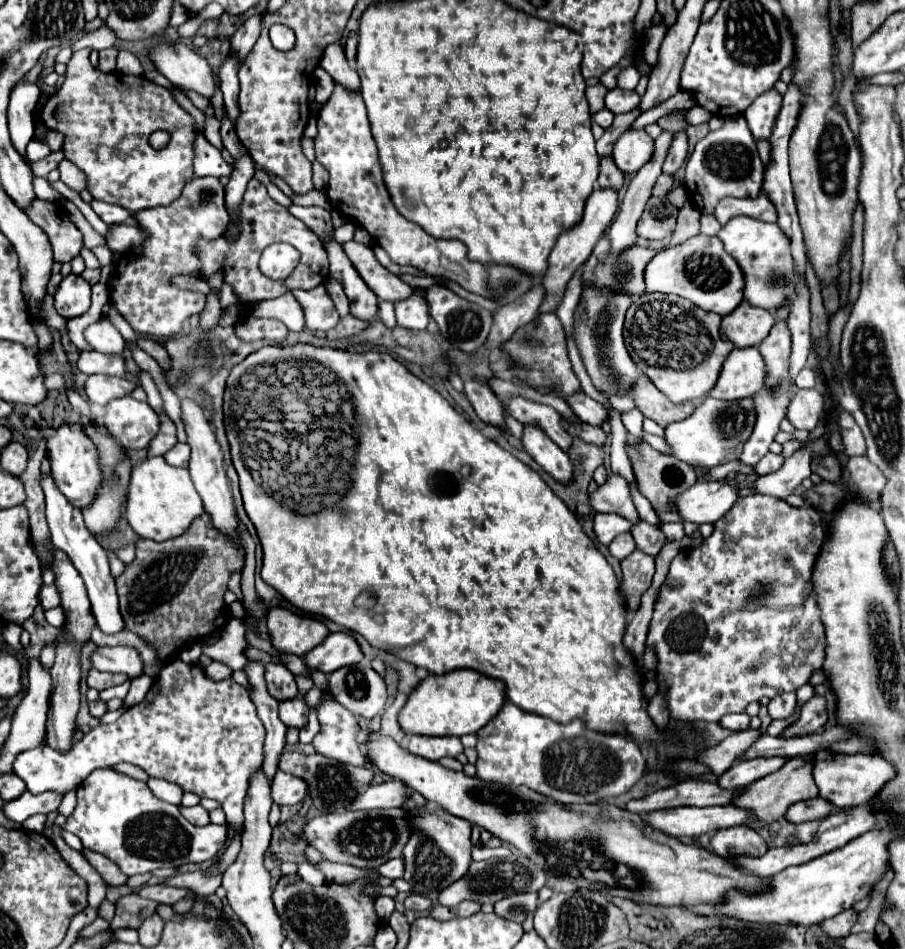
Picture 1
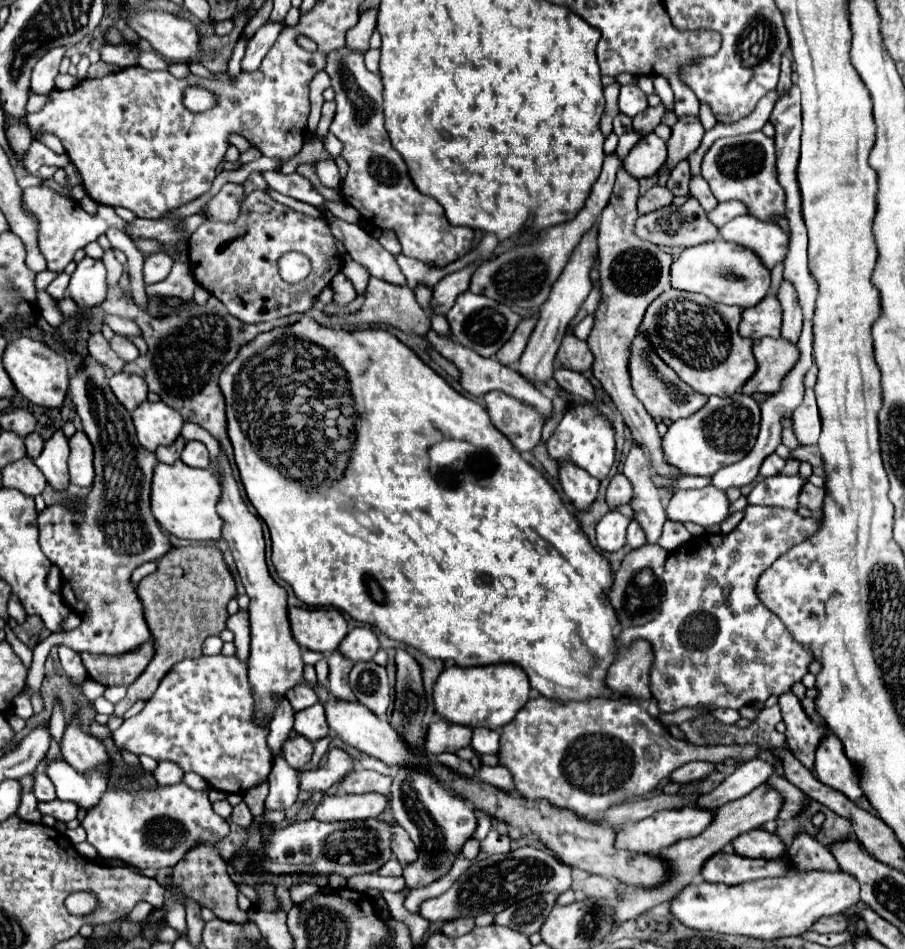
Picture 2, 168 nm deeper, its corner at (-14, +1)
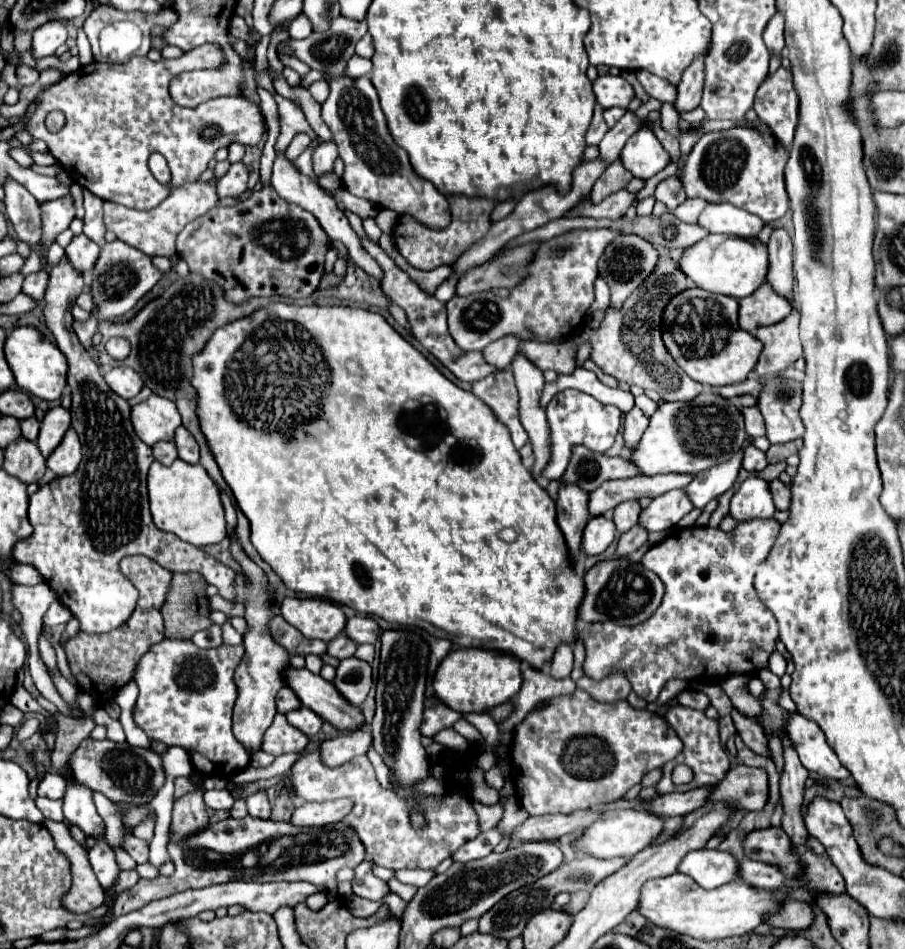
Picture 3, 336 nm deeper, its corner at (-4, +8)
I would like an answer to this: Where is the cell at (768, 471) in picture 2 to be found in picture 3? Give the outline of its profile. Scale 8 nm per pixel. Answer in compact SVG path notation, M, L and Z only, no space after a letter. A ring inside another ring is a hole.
M752 443L744 447L742 467L744 467L746 471L750 471L750 473L754 473L754 471L762 471L766 465L768 465L768 461L766 461L766 455L764 455L760 449L756 449Z

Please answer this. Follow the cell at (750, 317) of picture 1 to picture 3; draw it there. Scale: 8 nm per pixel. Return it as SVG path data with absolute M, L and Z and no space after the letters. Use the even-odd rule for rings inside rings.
M770 285L758 287L750 297L740 299L740 327L754 335L754 329L764 325L774 325L782 321L794 307L786 297L774 293Z

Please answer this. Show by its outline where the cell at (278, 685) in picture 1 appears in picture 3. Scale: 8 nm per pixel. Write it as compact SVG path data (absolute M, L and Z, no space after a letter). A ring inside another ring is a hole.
M282 687L282 689L278 691L276 705L278 705L278 713L288 713L288 711L298 709L302 703L300 703L300 699L296 697L296 693L292 693L290 687Z

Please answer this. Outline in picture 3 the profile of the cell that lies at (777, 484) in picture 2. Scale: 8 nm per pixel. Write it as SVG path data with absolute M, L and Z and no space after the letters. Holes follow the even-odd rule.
M748 477L730 501L730 517L738 523L750 519L770 519L774 511L770 487L760 477Z

